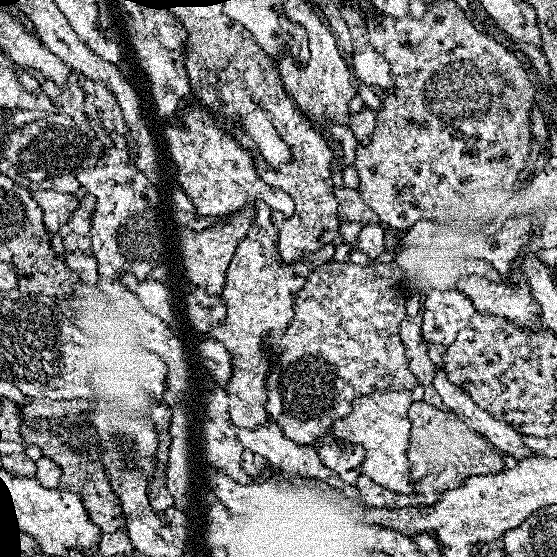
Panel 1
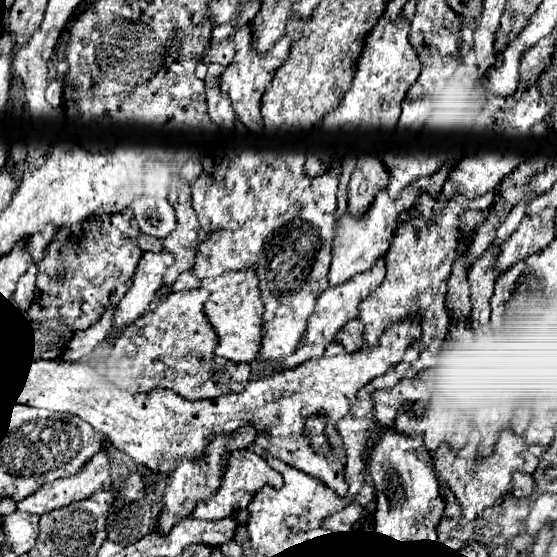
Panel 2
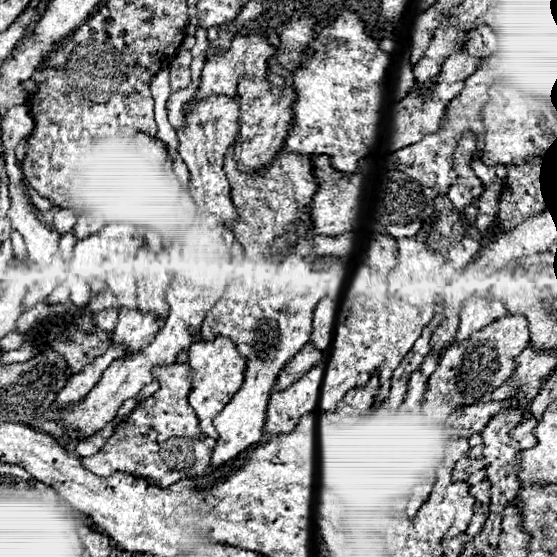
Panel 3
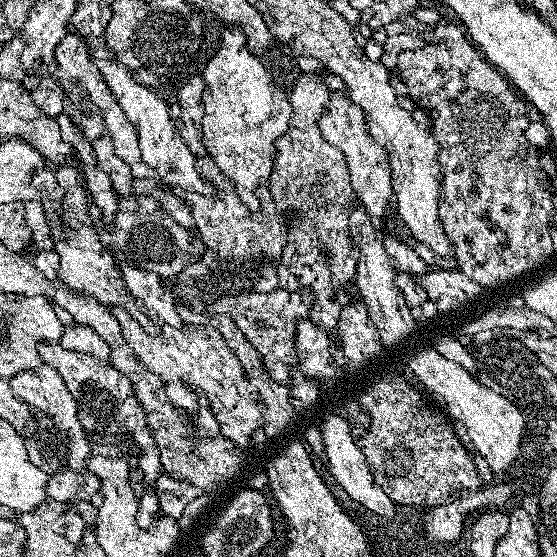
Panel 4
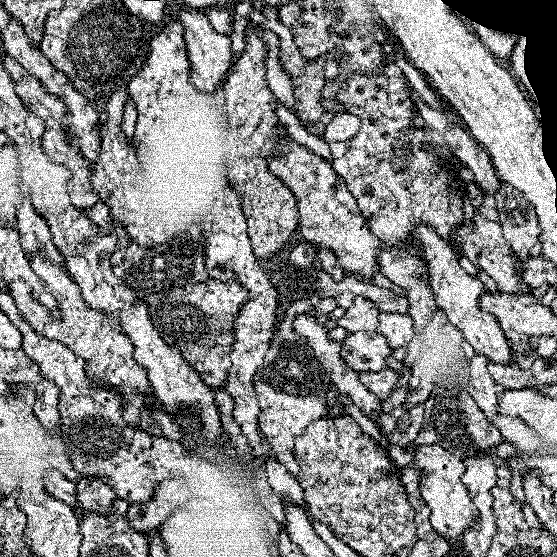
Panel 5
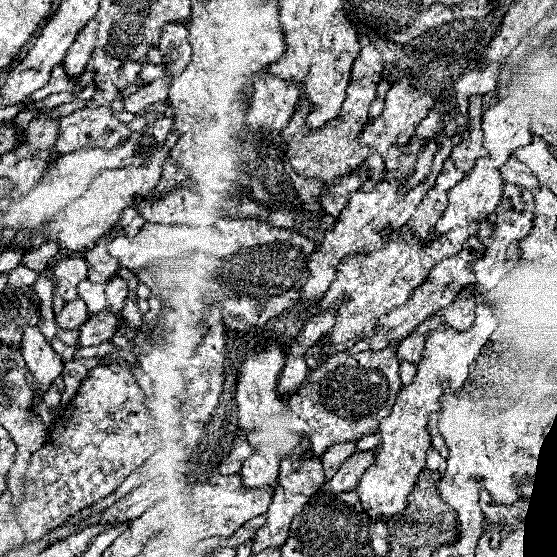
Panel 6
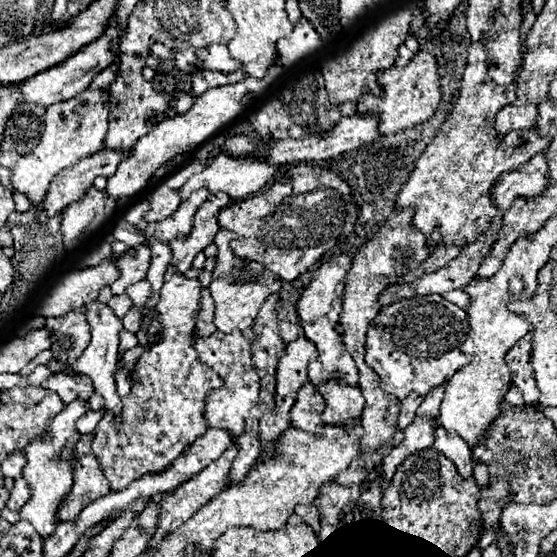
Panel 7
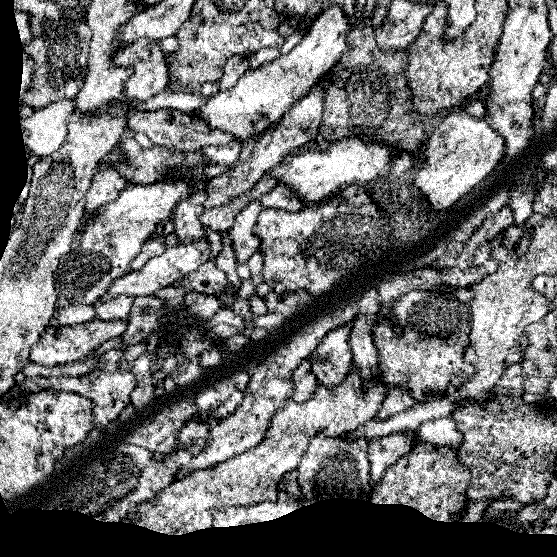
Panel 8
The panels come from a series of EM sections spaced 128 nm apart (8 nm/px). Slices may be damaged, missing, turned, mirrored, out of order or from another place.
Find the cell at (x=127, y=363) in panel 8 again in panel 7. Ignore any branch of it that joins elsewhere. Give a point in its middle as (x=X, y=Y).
(x=69, y=388)

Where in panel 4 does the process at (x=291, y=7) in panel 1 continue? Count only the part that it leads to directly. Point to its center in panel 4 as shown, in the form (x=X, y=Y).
(x=494, y=426)

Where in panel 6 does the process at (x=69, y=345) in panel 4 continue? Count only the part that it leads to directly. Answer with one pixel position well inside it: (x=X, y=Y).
(x=512, y=222)

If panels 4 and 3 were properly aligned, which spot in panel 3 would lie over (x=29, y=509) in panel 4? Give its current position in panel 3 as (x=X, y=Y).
(x=549, y=460)

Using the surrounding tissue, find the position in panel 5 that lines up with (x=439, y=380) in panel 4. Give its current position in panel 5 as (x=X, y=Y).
(x=390, y=434)

